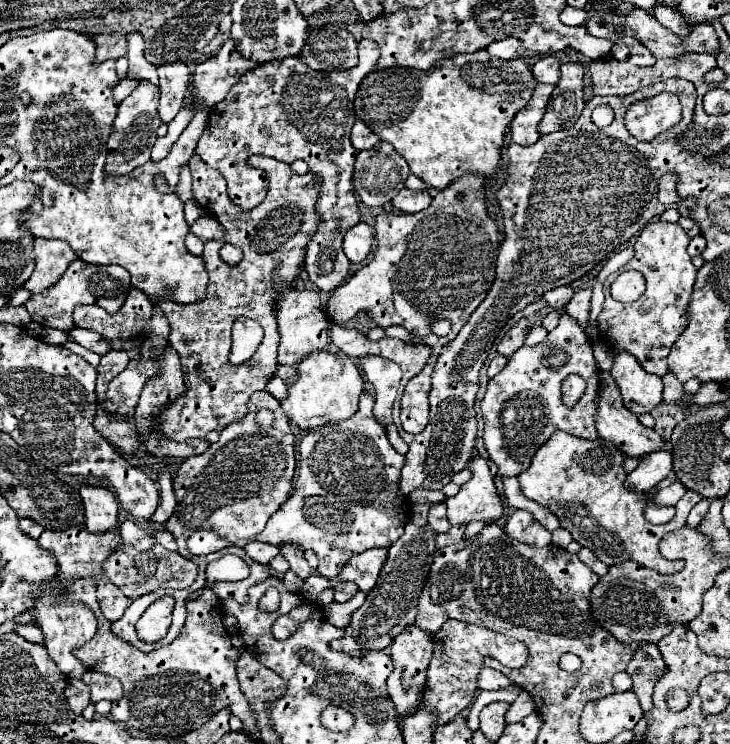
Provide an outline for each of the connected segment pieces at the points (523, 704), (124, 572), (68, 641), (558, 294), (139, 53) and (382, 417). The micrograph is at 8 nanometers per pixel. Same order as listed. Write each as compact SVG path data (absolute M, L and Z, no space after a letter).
M521 690L521 694L515 698L515 702L507 710L507 722L519 722L527 718L531 712L535 712L535 704L531 702L529 692Z
M121 522L121 536L125 548L113 552L105 566L105 576L123 590L131 600L137 600L145 594L151 594L157 588L189 588L197 578L197 566L177 552L165 550L153 536L143 532L135 522Z
M53 580L53 584L45 584L45 592L37 598L37 604L35 604L35 608L29 610L29 614L37 616L37 626L45 634L45 648L47 648L49 656L55 660L55 664L59 666L59 670L67 678L81 678L87 668L85 668L85 664L81 664L81 660L77 660L73 656L73 648L83 646L87 640L91 640L95 636L97 620L89 612L89 608L85 608L83 604L65 604L63 592L65 592L65 588L57 580Z
M559 286L559 288L551 290L551 292L547 292L543 298L549 302L551 308L561 308L561 306L565 306L571 300L573 292L575 290L571 286Z
M129 34L127 36L129 40L129 52L127 52L127 58L129 58L129 76L135 76L135 78L143 78L143 80L149 80L153 82L153 64L149 64L143 56L143 40L141 40L141 34Z
M367 356L361 360L363 364L363 374L365 380L373 384L375 390L375 420L381 426L391 424L391 408L397 396L397 386L401 380L401 368L387 360L387 358L379 358L379 356Z

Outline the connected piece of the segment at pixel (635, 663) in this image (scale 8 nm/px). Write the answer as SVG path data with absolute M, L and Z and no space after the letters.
M641 644L627 666L627 674L633 678L633 692L643 710L653 706L653 686L661 678L661 672L665 672L665 662L661 660L659 648L655 644Z

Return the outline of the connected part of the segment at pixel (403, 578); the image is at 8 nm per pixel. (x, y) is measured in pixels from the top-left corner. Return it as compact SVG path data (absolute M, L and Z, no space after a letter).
M425 504L411 508L409 522L405 524L405 534L389 548L389 558L385 562L385 568L381 570L375 588L367 594L365 604L353 614L351 624L345 628L347 636L329 642L329 648L343 650L353 656L361 656L361 652L371 650L385 650L401 630L415 624L417 600L435 554L435 532L427 524L429 508L431 506Z

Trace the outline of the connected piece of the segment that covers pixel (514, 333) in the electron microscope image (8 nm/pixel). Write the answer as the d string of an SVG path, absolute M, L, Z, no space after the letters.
M519 320L505 336L503 336L503 340L499 342L499 346L497 346L497 352L501 354L501 356L505 356L505 358L511 358L513 356L513 352L517 352L523 344L525 344L525 334L527 334L527 330L529 330L529 320Z

